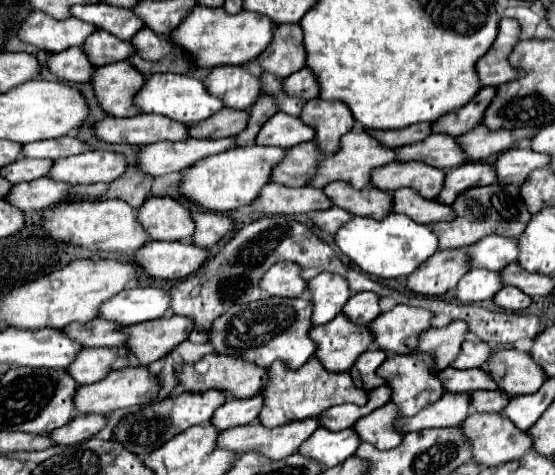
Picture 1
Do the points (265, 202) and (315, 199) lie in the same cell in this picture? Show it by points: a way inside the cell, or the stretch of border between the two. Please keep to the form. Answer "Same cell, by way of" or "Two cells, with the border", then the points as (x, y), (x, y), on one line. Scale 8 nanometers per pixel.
Same cell, by way of (289, 208)

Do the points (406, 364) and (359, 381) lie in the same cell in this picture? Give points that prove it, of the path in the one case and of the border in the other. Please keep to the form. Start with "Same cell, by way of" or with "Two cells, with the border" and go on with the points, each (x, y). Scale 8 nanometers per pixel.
Two cells, with the border (385, 384), (385, 379), (383, 377), (380, 377), (376, 373), (376, 371), (380, 368), (380, 365), (388, 357)

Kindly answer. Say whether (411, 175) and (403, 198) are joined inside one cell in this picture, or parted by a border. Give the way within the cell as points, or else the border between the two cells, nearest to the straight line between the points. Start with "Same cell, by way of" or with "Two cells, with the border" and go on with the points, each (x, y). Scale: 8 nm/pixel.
Two cells, with the border (392, 193), (401, 188), (410, 188), (416, 191), (416, 193), (418, 193), (418, 195), (421, 195), (424, 199), (436, 200)

